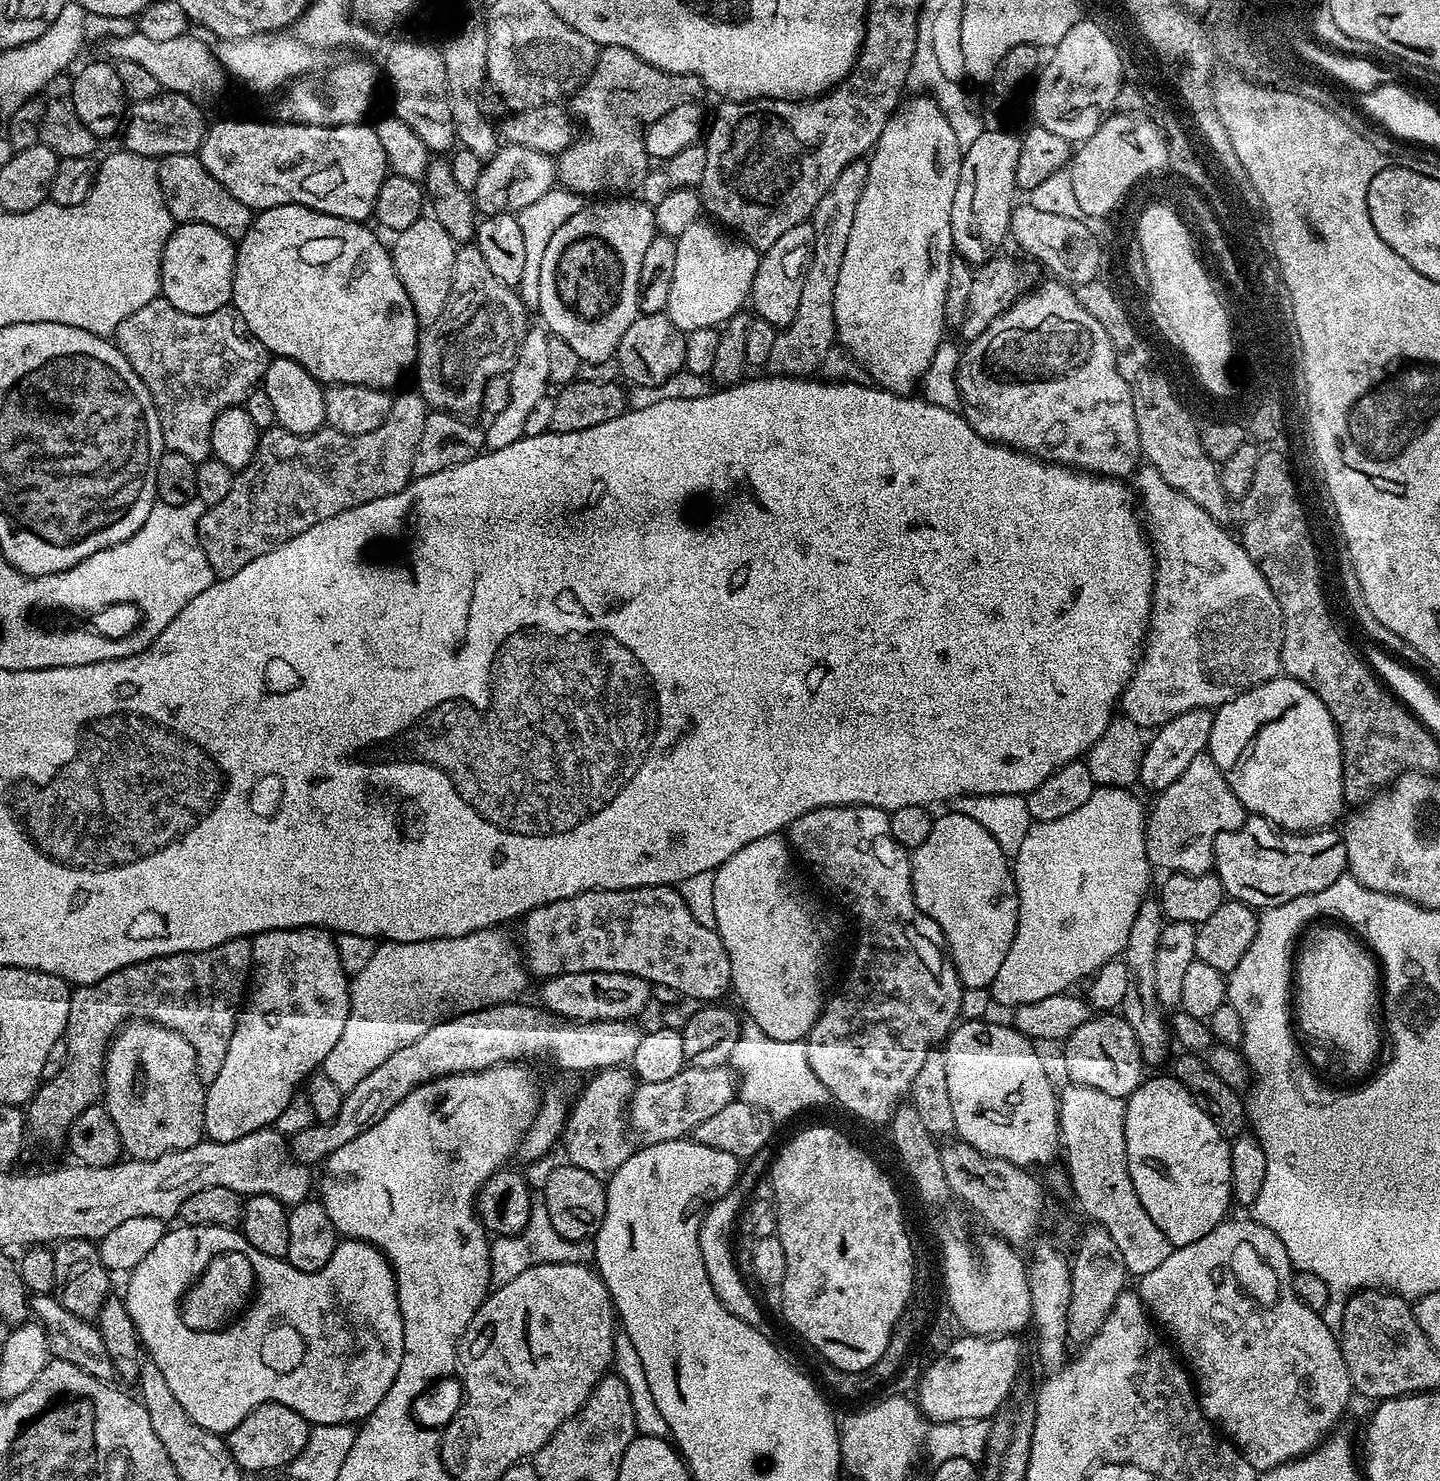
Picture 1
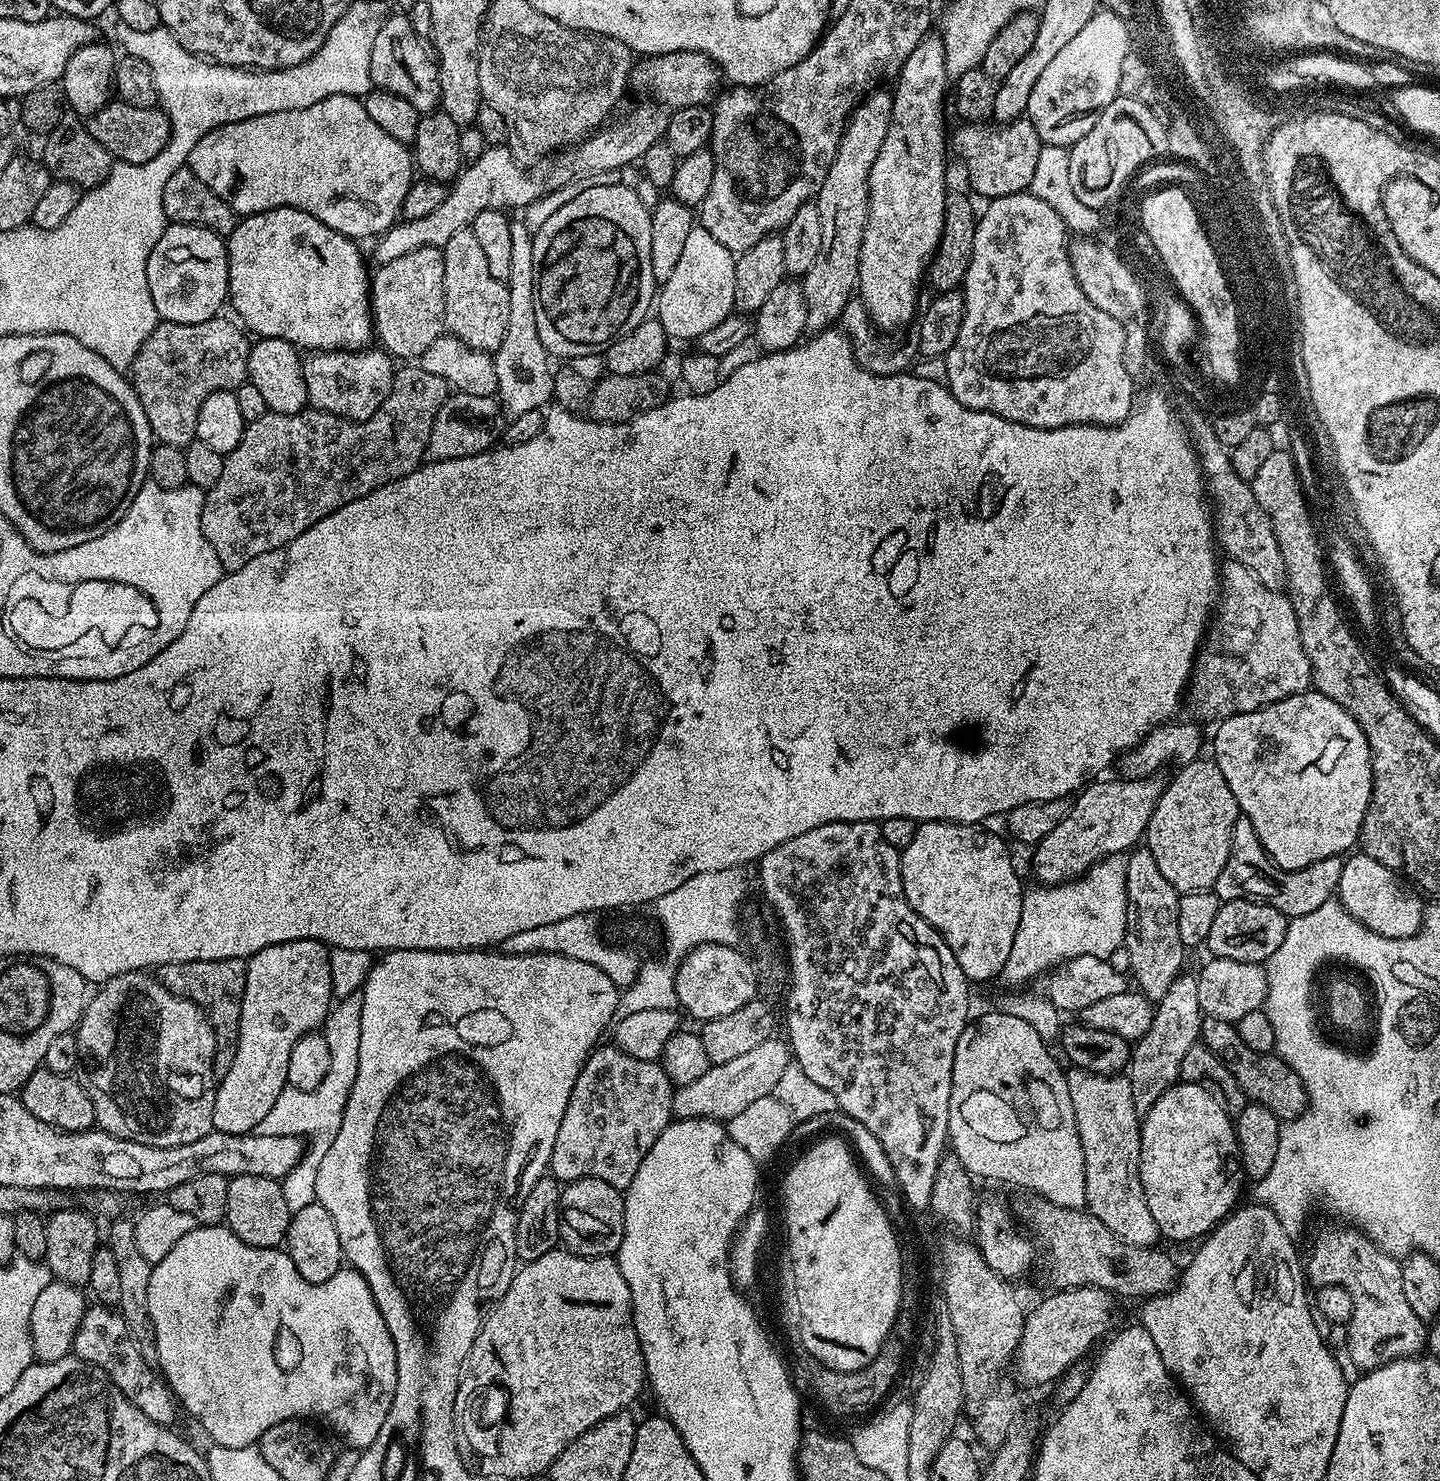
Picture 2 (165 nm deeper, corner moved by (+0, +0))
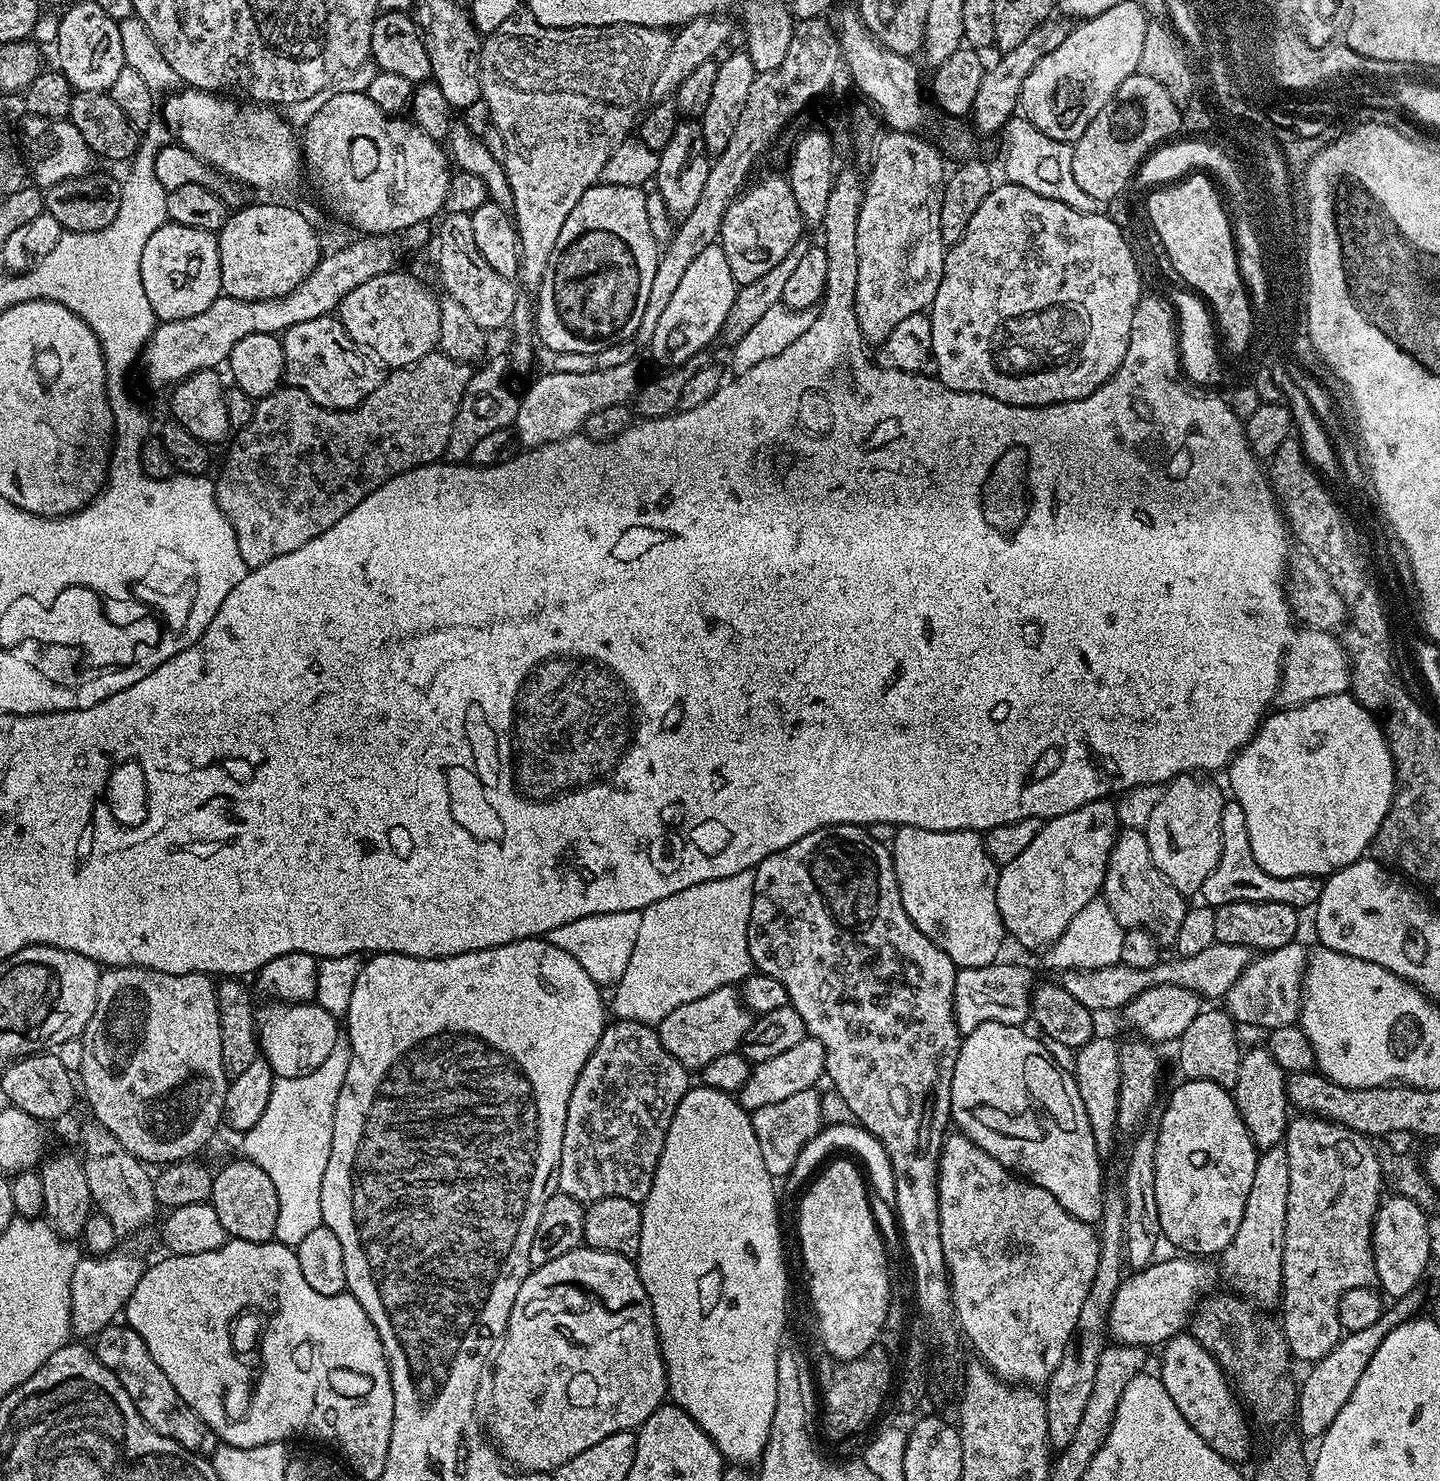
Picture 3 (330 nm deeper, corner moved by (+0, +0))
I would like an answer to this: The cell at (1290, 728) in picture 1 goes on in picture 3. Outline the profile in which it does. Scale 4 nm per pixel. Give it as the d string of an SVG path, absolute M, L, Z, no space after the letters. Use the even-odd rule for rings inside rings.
M1351 694L1323 696L1305 704L1298 704L1294 708L1281 707L1279 711L1265 715L1260 727L1250 737L1248 745L1233 756L1231 764L1226 769L1228 784L1232 787L1230 796L1238 802L1238 806L1242 806L1242 814L1246 818L1246 830L1250 834L1250 850L1254 854L1254 862L1258 862L1258 866L1262 866L1266 874L1278 878L1295 876L1327 878L1333 872L1342 870L1361 859L1371 849L1372 840L1378 834L1378 826L1382 826L1390 810L1392 795L1396 792L1396 767L1388 749L1388 739L1385 738L1383 727L1378 723L1377 717L1367 712Z

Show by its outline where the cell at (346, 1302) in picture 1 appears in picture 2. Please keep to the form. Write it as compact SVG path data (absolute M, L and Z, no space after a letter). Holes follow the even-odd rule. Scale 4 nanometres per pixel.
M206 1224L197 1226L184 1238L179 1239L178 1244L174 1246L166 1258L152 1265L152 1273L150 1274L150 1318L152 1319L152 1329L156 1335L154 1341L156 1346L156 1359L158 1361L159 1371L162 1373L167 1385L172 1389L172 1395L177 1401L208 1431L208 1436L212 1439L213 1445L221 1448L251 1448L262 1438L262 1434L266 1434L266 1430L270 1430L270 1426L278 1426L278 1422L286 1422L287 1420L298 1420L301 1418L312 1418L308 1416L325 1416L328 1424L345 1440L347 1447L352 1450L363 1450L370 1446L370 1442L374 1442L374 1438L378 1438L378 1430L382 1430L382 1422L386 1422L386 1414L390 1414L390 1406L394 1402L394 1390L398 1386L398 1362L396 1361L396 1347L390 1338L390 1330L386 1326L386 1322L382 1318L382 1310L378 1310L378 1302L374 1302L374 1294L370 1290L370 1286L366 1282L366 1278L362 1278L362 1274L351 1266L342 1266L334 1274L334 1278L330 1278L326 1282L306 1282L306 1278L302 1278L302 1274L298 1274L298 1270L294 1266L294 1262L287 1254L287 1251L280 1248L255 1248L246 1242L242 1242L242 1238L238 1238L238 1234L234 1234L231 1228L224 1224Z

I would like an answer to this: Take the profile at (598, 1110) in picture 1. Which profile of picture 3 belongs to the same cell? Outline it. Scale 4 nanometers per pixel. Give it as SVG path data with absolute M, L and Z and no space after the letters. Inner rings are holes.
M616 1020L609 1023L605 1027L598 1046L594 1046L586 1066L582 1066L582 1074L578 1074L578 1082L570 1094L570 1106L566 1114L566 1130L562 1138L562 1154L560 1155L560 1166L558 1169L559 1191L565 1192L570 1198L579 1200L585 1206L602 1198L626 1198L635 1204L640 1204L644 1201L646 1194L650 1194L650 1186L654 1182L658 1158L662 1154L662 1146L666 1142L666 1134L668 1133L670 1122L674 1118L677 1108L680 1107L681 1098L688 1093L690 1087L688 1076L690 1076L689 1069L684 1068L678 1062L678 1058L671 1056L666 1050L666 1046L662 1046L659 1031L653 1025L640 1024L636 1020Z

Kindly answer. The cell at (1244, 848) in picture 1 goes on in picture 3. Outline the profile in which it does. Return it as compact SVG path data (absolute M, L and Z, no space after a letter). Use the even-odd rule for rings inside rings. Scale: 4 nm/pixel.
M1229 799L1222 810L1222 838L1220 839L1220 857L1218 866L1206 878L1199 890L1204 896L1203 903L1215 909L1230 902L1282 902L1297 910L1311 909L1320 899L1322 887L1321 877L1295 876L1294 878L1278 878L1266 874L1258 862L1254 862L1254 854L1250 850L1250 834L1246 830L1246 818L1242 814L1242 806Z

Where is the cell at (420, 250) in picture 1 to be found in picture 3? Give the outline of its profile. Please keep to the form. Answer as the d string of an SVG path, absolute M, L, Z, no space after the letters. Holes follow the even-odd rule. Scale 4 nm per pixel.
M400 271L383 272L370 278L370 282L362 282L362 286L354 286L338 309L338 319L346 334L389 369L404 368L418 362L418 358L426 358L426 354L437 351L440 343L438 296L418 277Z

